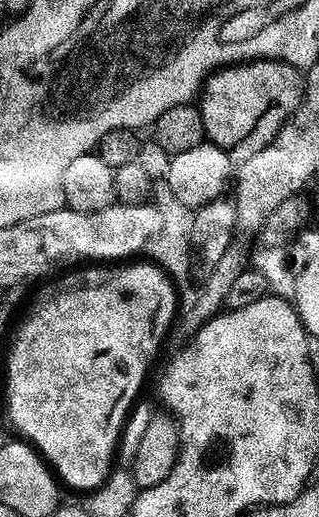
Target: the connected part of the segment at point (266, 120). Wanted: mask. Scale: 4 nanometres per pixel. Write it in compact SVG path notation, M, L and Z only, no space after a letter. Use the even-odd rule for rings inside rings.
M251 59L218 67L213 73L207 74L200 91L200 110L206 139L224 149L224 153L228 153L234 161L241 161L260 153L260 149L269 145L272 137L276 137L278 130L300 105L303 86L303 72L290 63L282 62L281 59Z

